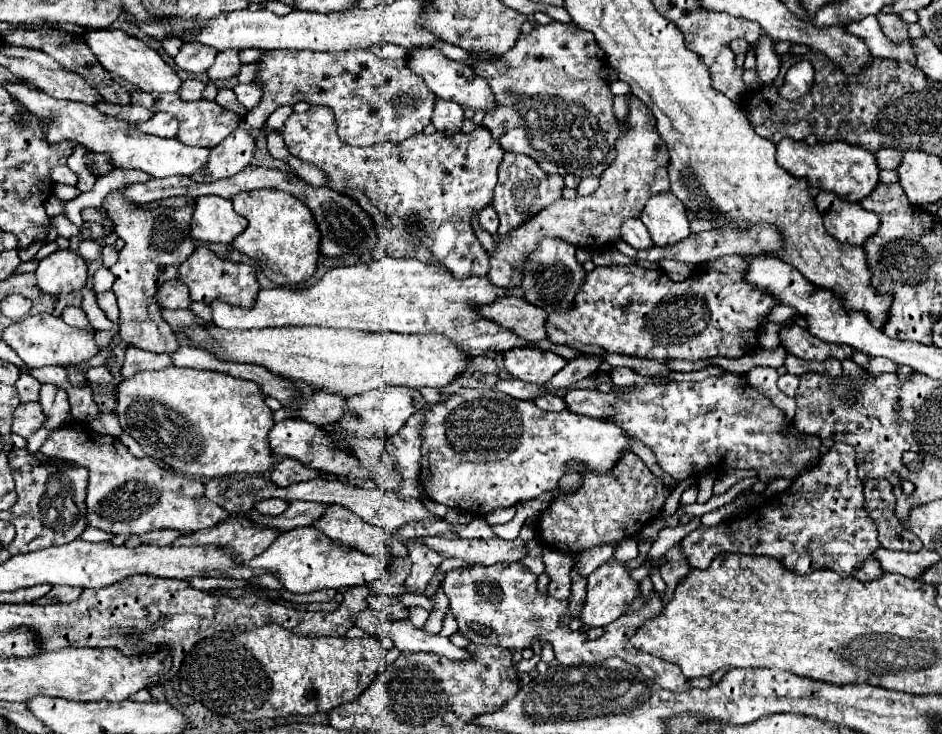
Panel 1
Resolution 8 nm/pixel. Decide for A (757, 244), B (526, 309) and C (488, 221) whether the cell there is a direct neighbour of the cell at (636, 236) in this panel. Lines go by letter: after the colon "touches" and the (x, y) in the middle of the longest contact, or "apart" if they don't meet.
A: touches (634, 246)
B: apart
C: apart

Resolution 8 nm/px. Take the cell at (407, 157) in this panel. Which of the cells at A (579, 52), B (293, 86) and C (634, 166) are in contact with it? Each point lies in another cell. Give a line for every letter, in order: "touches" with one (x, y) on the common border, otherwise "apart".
A: touches (494, 136)
B: touches (357, 145)
C: touches (488, 263)

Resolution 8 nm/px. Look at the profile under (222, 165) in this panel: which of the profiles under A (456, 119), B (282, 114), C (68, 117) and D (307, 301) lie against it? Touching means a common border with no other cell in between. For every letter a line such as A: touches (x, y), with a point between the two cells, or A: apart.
A: apart
B: apart
C: touches (204, 164)
D: apart

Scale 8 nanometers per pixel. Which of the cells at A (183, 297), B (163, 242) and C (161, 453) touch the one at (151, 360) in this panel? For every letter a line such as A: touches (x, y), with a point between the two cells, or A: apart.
A: apart
B: touches (146, 350)
C: touches (147, 369)

